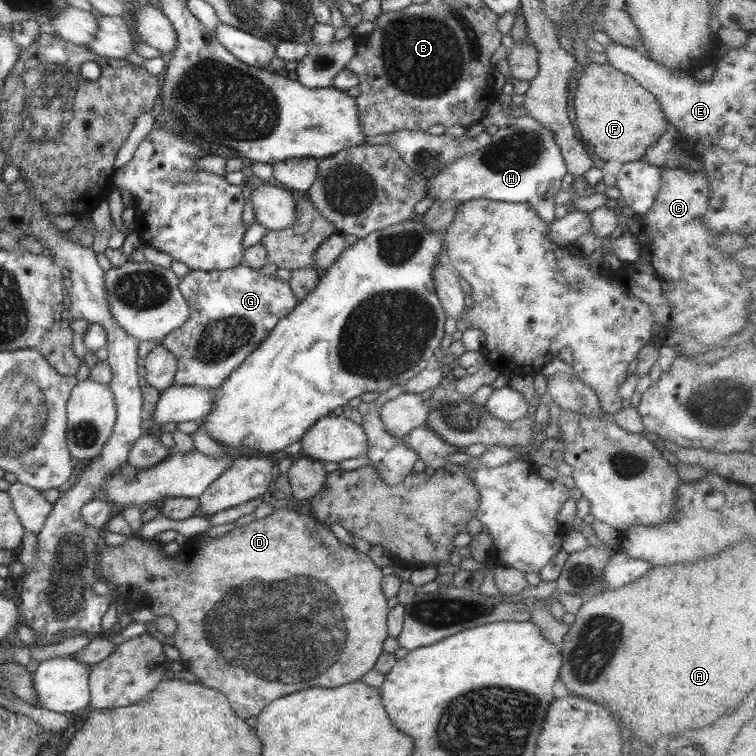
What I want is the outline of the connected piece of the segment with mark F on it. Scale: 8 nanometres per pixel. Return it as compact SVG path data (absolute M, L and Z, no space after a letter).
M590 63L589 65L585 66L583 70L580 71L578 74L579 78L577 78L577 86L575 88L575 94L573 96L573 108L575 110L575 126L579 129L579 132L581 133L581 141L584 145L590 150L590 153L592 156L599 157L600 160L607 161L609 159L618 159L619 162L626 163L626 162L633 162L634 160L637 160L641 158L644 154L644 150L647 147L650 147L663 132L665 132L665 128L667 124L669 123L666 118L664 117L664 114L662 113L662 110L660 109L659 103L656 101L656 98L650 93L647 92L644 88L641 88L637 82L635 82L635 79L632 79L630 76L627 76L626 74L623 74L622 72L619 72L618 70L615 70L609 63Z

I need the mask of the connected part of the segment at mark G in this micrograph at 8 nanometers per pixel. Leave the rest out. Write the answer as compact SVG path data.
M241 264L223 271L189 271L179 279L178 289L183 300L186 300L189 316L180 328L171 330L161 341L161 345L171 352L176 360L173 385L197 386L211 390L219 387L234 368L267 339L277 321L287 316L297 304L287 281L276 276L266 277Z

